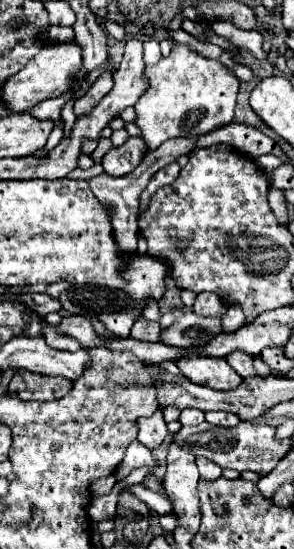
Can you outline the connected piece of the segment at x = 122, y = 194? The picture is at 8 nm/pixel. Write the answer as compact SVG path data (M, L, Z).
M168 139L168 143L162 143L156 151L146 151L142 163L136 167L136 171L132 171L132 175L128 177L120 177L120 179L112 179L110 175L98 175L94 179L90 179L90 189L96 195L96 199L102 203L102 207L110 213L110 223L112 223L112 231L114 231L114 239L118 245L118 253L122 257L130 257L136 251L136 243L138 243L138 207L140 207L140 195L146 189L146 185L150 183L152 175L156 171L160 171L162 167L174 163L180 155L186 155L190 151L196 149L196 139Z

